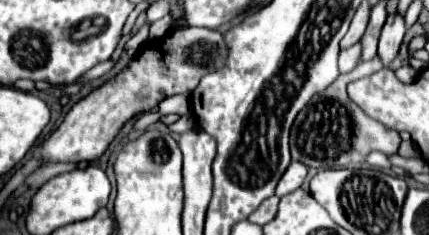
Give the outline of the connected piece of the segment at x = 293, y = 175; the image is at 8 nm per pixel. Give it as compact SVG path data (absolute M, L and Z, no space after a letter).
M292 161L292 163L288 165L286 173L282 175L282 179L278 181L276 195L278 195L278 197L284 197L284 195L288 195L290 191L298 189L298 187L302 185L304 177L306 177L306 171L308 171L308 169L306 169L304 163L300 163L300 161Z

